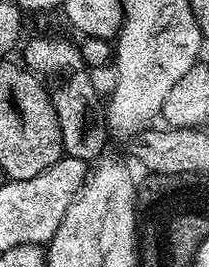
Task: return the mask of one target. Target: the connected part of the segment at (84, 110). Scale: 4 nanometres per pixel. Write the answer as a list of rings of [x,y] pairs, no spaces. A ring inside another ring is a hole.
[[[33,38],[22,47],[24,65],[32,73],[42,74],[41,72],[63,72],[73,71],[63,82],[63,84],[52,93],[52,102],[57,112],[58,124],[62,130],[62,144],[64,153],[73,159],[79,159],[84,164],[90,160],[96,161],[103,153],[105,142],[102,136],[89,128],[93,120],[91,113],[94,112],[97,104],[97,92],[95,84],[85,69],[80,47],[63,38]],[[79,69],[83,70],[79,70]]]

